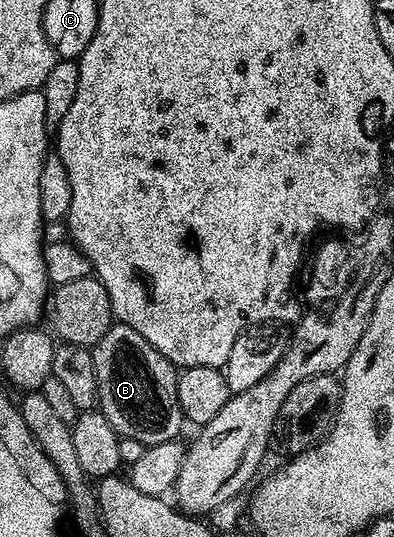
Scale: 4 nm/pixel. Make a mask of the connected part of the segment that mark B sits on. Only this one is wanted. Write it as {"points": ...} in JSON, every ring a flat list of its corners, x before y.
{"points":[[114,324,109,327,109,331,103,336,103,340,99,340,97,345,92,347,93,359,95,360,95,376,97,377,97,400,99,409,102,414,107,416,107,420,115,427,118,435,122,438,130,438,131,440,139,440,143,445,154,446,155,444,163,444,164,442,174,441,178,437,181,426,183,427,183,419,181,417,181,409,179,408,179,392,177,391,177,375,178,367,168,362,151,344,147,344,147,340,143,340,143,336,139,336,139,332,135,332,135,328]]}

